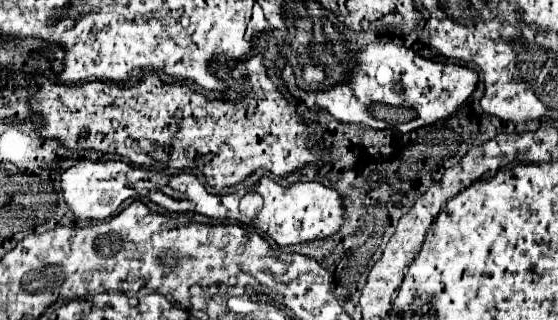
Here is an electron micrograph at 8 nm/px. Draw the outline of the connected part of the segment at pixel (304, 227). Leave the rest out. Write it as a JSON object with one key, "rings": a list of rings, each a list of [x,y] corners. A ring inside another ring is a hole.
{"rings":[[[261,176],[253,190],[255,191],[248,192],[240,200],[240,212],[249,219],[255,217],[255,226],[263,230],[269,238],[273,238],[279,246],[299,244],[313,238],[327,238],[335,234],[343,224],[343,204],[339,194],[319,182],[295,182],[289,186],[281,186],[275,180]],[[262,196],[265,198],[263,210]]]}

